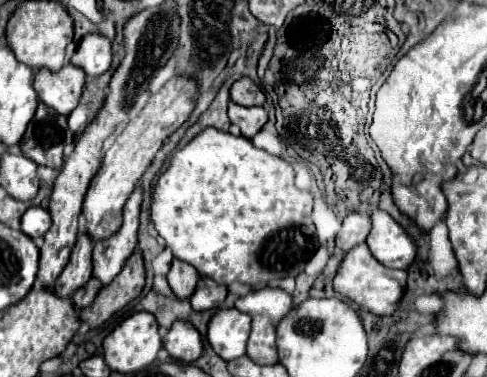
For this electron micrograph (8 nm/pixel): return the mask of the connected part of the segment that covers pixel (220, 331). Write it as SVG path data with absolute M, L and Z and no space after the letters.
M220 309L208 323L208 343L224 359L232 361L246 353L250 317L238 309Z

